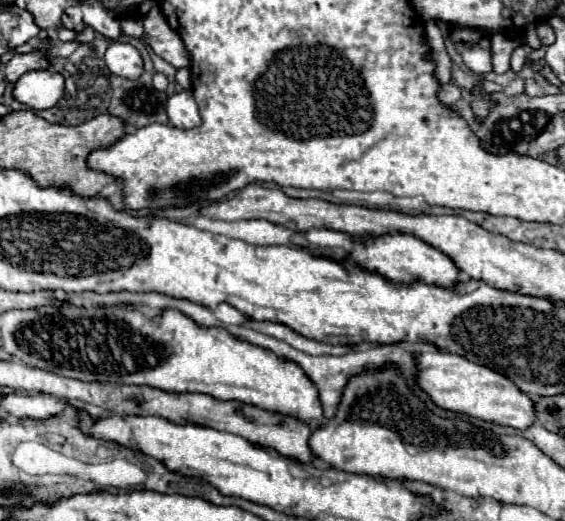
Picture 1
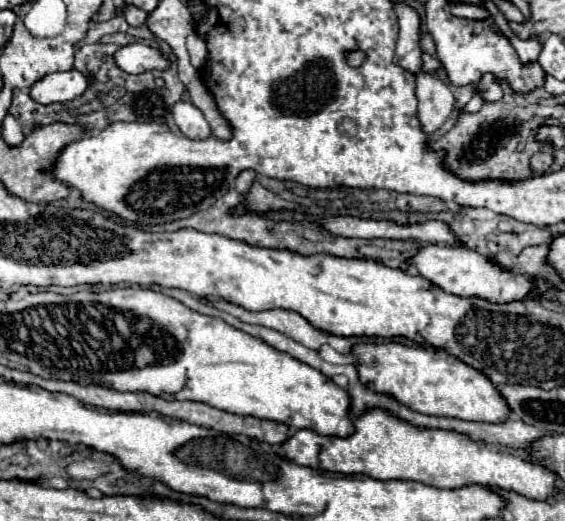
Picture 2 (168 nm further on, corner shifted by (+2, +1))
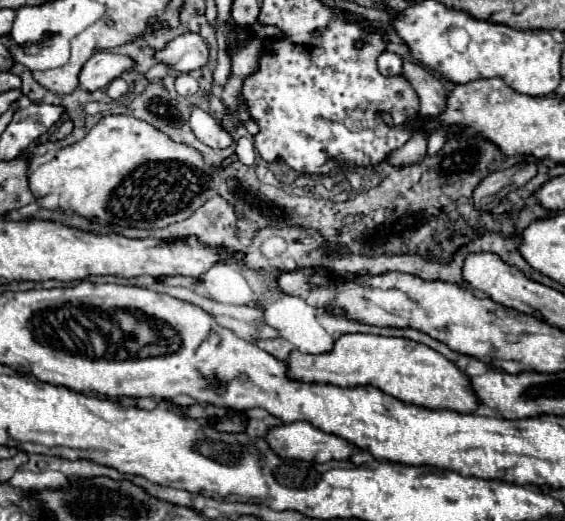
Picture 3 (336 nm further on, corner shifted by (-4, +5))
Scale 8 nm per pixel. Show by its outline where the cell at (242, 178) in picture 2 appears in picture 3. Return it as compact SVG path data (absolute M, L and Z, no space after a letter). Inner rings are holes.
M247 138L235 140L235 152L243 164L247 164L247 166L255 164L255 148L253 148L251 140L247 140Z

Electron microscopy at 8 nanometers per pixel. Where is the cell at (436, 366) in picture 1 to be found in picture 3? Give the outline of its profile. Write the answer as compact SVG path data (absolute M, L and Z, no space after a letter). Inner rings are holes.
M345 334L335 342L335 348L327 354L301 354L293 350L287 374L295 380L335 384L335 386L375 386L401 402L423 406L429 410L455 410L469 414L479 408L479 398L471 390L469 376L455 366L443 354L411 342L407 338L385 338L373 334Z

